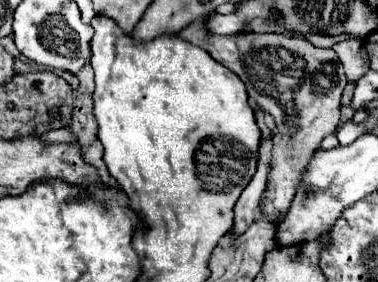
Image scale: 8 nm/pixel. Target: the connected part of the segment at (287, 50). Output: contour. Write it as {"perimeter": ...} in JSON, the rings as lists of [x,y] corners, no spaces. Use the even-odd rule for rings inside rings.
{"perimeter":[[[243,32],[235,36],[205,36],[197,46],[205,48],[219,64],[233,70],[243,80],[249,98],[275,118],[275,152],[271,158],[271,174],[267,180],[267,192],[263,194],[261,214],[279,224],[289,210],[301,174],[305,172],[313,152],[325,136],[337,130],[341,92],[347,84],[343,64],[331,48],[321,50],[305,40],[293,40],[281,34]]]}

